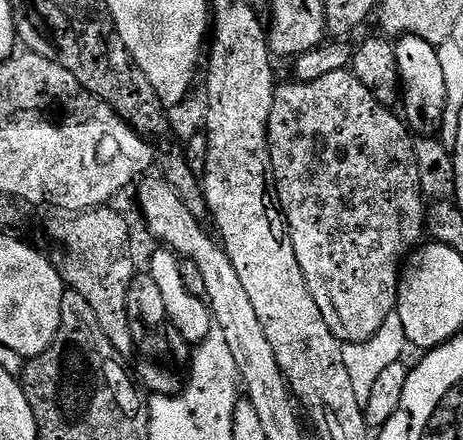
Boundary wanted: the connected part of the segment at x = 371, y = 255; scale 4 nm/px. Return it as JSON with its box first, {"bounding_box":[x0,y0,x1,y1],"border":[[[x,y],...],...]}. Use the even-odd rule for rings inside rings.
{"bounding_box":[269,70,427,344],"border":[[[349,70],[330,72],[328,76],[310,82],[289,80],[286,86],[278,85],[273,92],[269,117],[269,151],[273,175],[277,181],[277,201],[281,204],[285,224],[293,241],[295,260],[299,260],[299,268],[303,268],[303,280],[307,280],[307,288],[311,296],[315,296],[315,304],[319,304],[319,312],[323,312],[327,328],[331,328],[331,332],[342,344],[371,340],[371,336],[375,336],[375,332],[383,328],[383,320],[394,314],[397,309],[397,284],[401,281],[403,263],[414,247],[422,241],[423,231],[426,229],[427,202],[420,186],[415,138],[408,125],[398,115],[397,119],[393,113],[390,107],[379,104],[379,100],[375,100],[375,96],[371,96],[371,92],[367,92],[367,88],[363,88],[360,80]]]}

